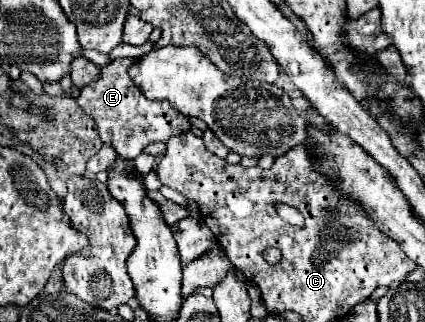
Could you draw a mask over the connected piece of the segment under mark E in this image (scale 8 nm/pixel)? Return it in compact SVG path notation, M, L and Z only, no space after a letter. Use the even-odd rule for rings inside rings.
M121 58L99 66L99 78L81 88L77 104L83 112L95 118L99 136L105 144L111 144L121 158L135 160L149 142L167 142L171 136L191 130L191 122L175 110L169 100L145 98L141 88L133 84L133 78L129 76L131 64L135 64L135 58Z

